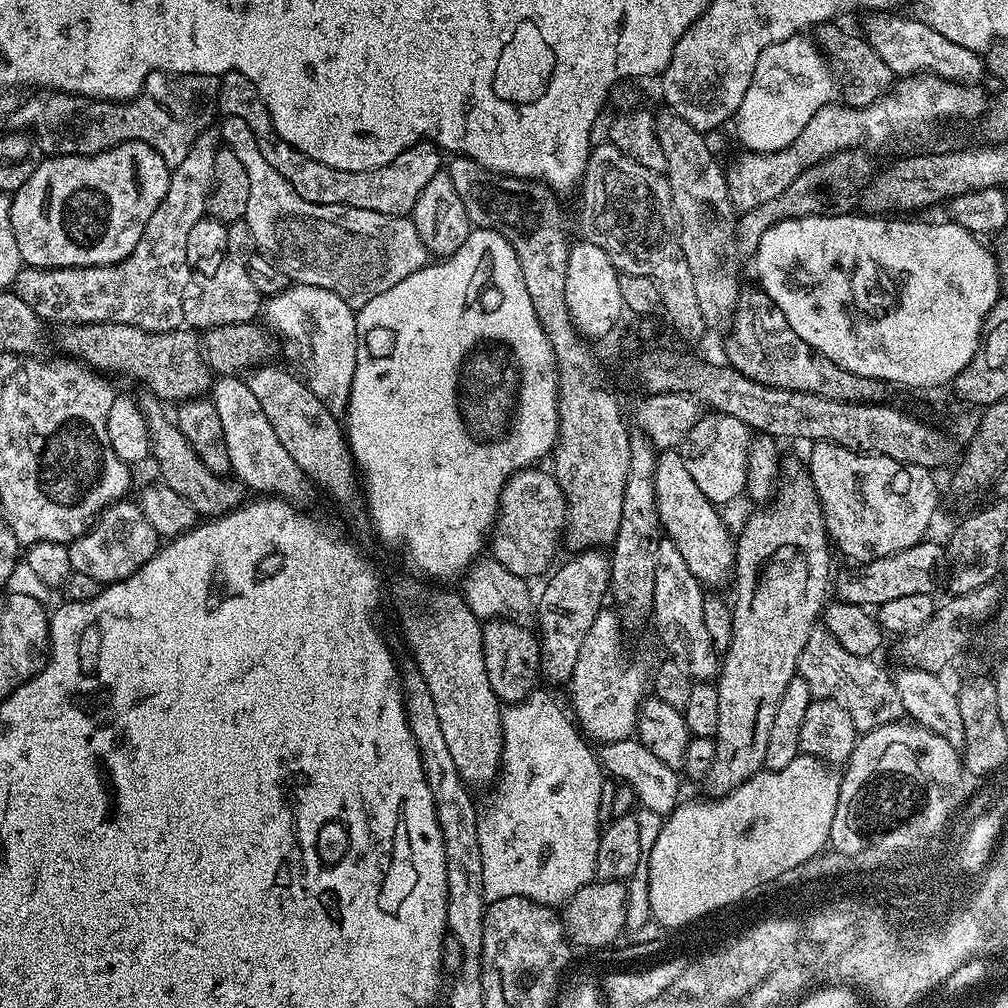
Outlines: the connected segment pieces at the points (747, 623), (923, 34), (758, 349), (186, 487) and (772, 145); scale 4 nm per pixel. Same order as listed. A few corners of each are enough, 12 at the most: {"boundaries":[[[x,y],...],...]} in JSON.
{"boundaries":[[[783,465],[735,537],[706,781],[764,768],[830,592],[812,477]],[[876,10],[866,39],[893,77],[941,76],[969,86],[981,53],[919,18]],[[759,287],[741,291],[730,332],[746,378],[868,402],[885,385],[802,342]],[[157,396],[139,397],[159,479],[197,517],[245,503],[244,483],[202,464]],[[797,34],[766,46],[734,117],[777,152],[833,103],[830,61]]]}

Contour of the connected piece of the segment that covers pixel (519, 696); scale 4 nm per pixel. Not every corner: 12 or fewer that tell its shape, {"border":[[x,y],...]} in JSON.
{"border":[[512,618],[482,627],[486,678],[501,705],[537,691],[540,642]]}

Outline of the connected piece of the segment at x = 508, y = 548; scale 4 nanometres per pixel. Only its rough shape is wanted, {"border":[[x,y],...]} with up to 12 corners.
{"border":[[540,466],[508,479],[490,555],[543,577],[566,536],[566,498]]}

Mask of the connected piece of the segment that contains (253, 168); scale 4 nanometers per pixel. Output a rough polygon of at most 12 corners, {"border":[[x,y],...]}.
{"border":[[242,118],[251,243],[359,310],[430,253],[408,216],[306,202]]}

